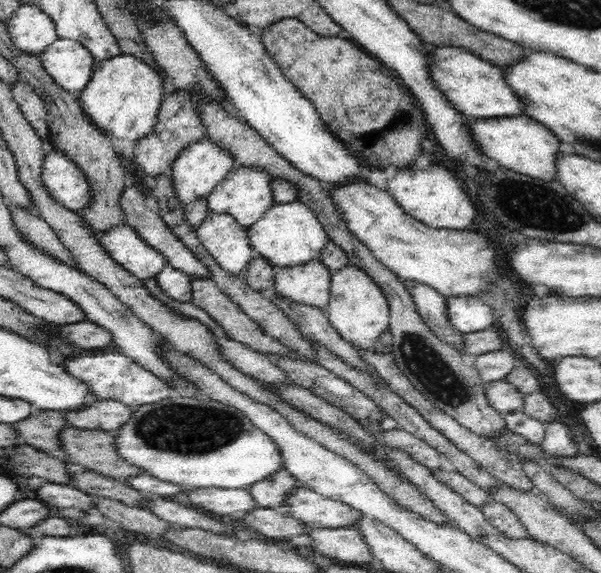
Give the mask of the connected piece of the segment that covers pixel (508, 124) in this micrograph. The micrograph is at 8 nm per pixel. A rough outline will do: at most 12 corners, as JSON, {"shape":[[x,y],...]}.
{"shape":[[470,118],[476,146],[546,181],[568,149],[538,121]]}

